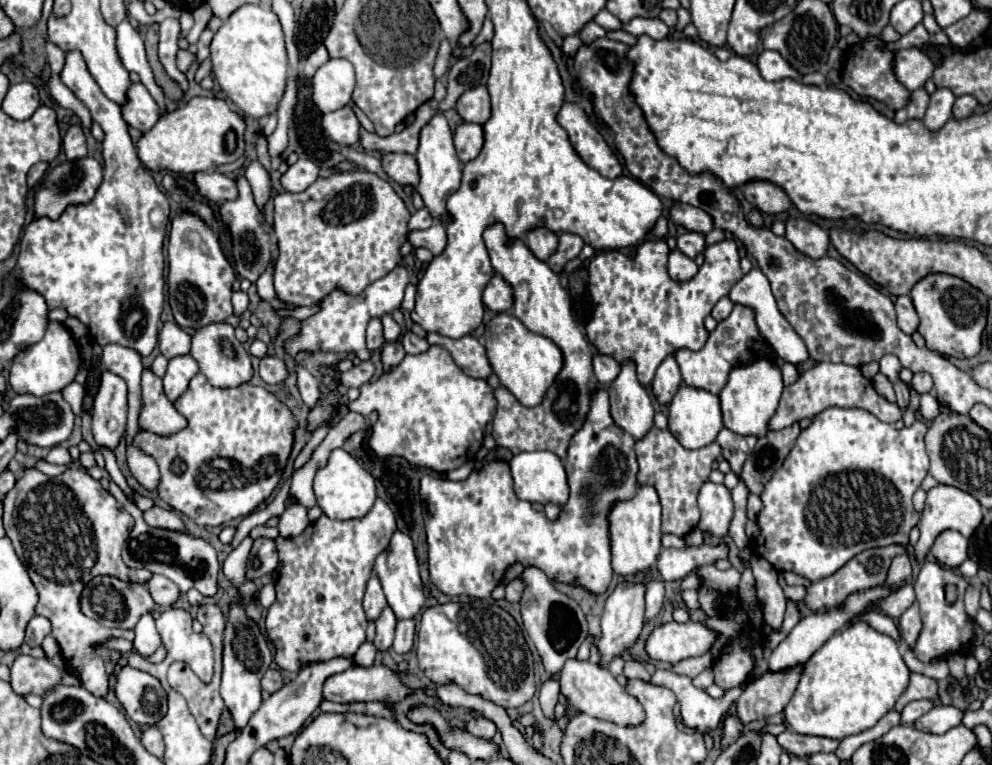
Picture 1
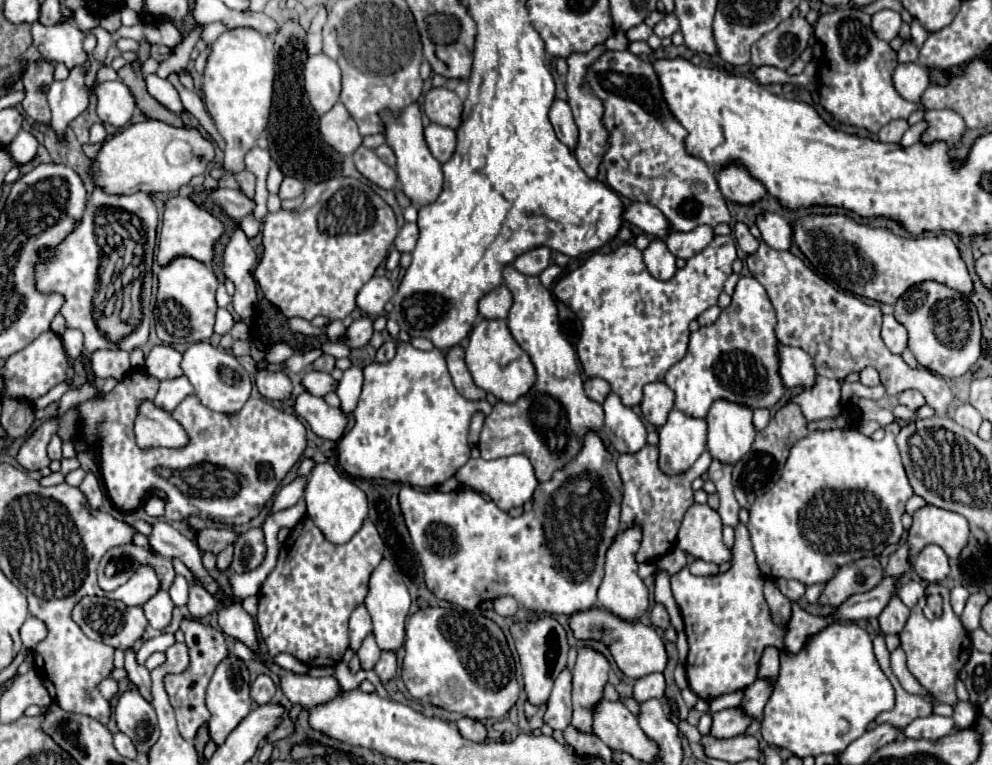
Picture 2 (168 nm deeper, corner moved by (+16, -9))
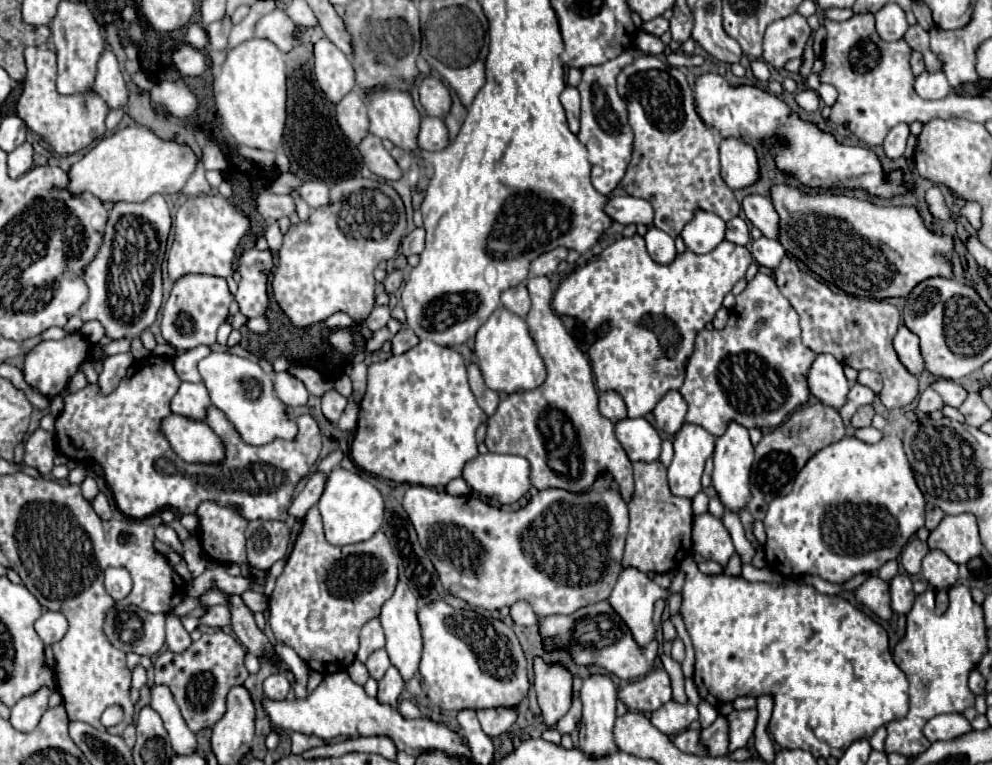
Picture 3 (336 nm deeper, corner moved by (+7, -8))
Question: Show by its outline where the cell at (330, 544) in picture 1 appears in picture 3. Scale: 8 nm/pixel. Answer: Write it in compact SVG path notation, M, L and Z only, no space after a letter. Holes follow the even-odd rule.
M313 507L303 519L303 529L269 597L271 631L313 671L321 675L345 671L359 649L361 627L379 615L381 605L393 595L395 583L397 559L383 531L367 541L335 547L325 539L319 509Z

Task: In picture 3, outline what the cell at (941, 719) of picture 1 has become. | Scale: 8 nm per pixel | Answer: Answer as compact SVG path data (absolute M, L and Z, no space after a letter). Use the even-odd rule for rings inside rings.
M949 713L949 715L937 715L929 719L923 727L923 735L929 741L947 741L955 739L963 733L971 731L971 723L961 713Z

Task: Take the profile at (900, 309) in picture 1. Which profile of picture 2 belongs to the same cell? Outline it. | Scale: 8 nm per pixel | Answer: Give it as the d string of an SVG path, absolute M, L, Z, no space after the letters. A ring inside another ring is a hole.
M884 316L882 340L892 354L902 354L908 344L908 332L900 322L896 322L894 316Z

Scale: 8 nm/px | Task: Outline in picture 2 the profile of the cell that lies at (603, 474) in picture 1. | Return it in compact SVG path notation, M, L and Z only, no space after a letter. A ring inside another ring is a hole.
M588 432L578 456L564 470L554 472L552 480L538 484L532 510L520 518L508 516L492 500L482 500L470 488L446 494L440 490L424 492L404 484L400 490L400 508L420 556L426 586L440 600L474 610L484 600L512 596L526 612L570 616L580 610L590 610L596 604L596 590L604 578L606 550L620 532L620 498L622 482L616 470L616 458L594 432Z

